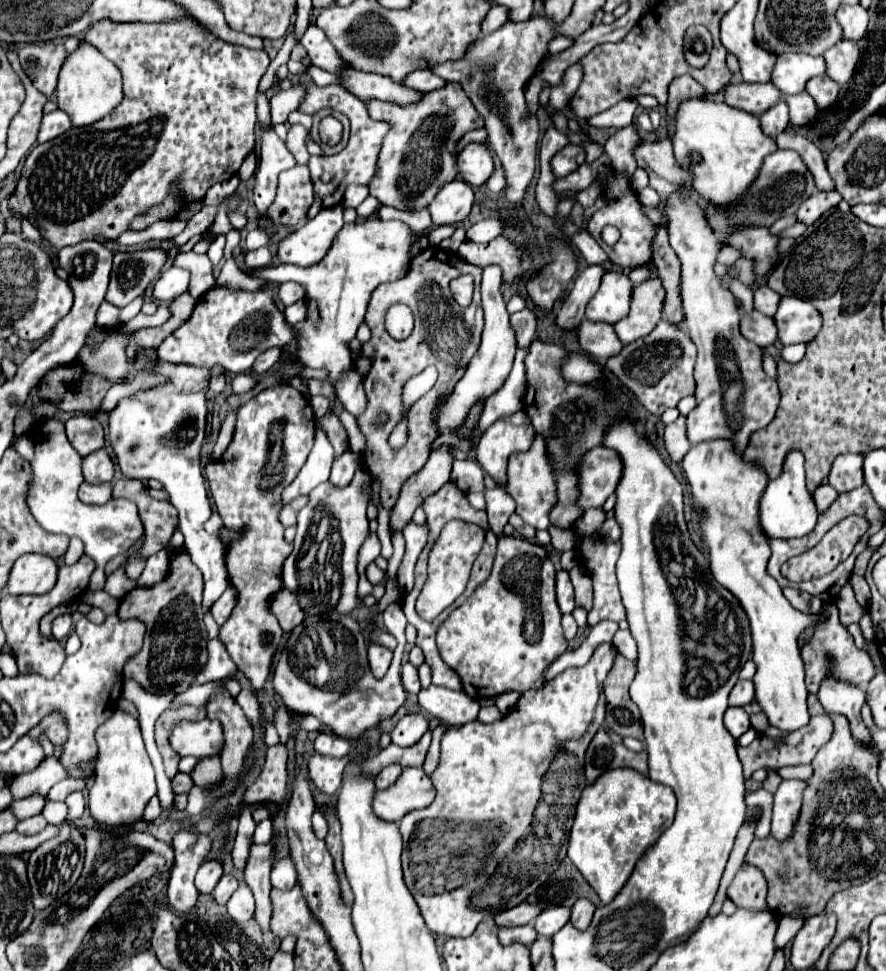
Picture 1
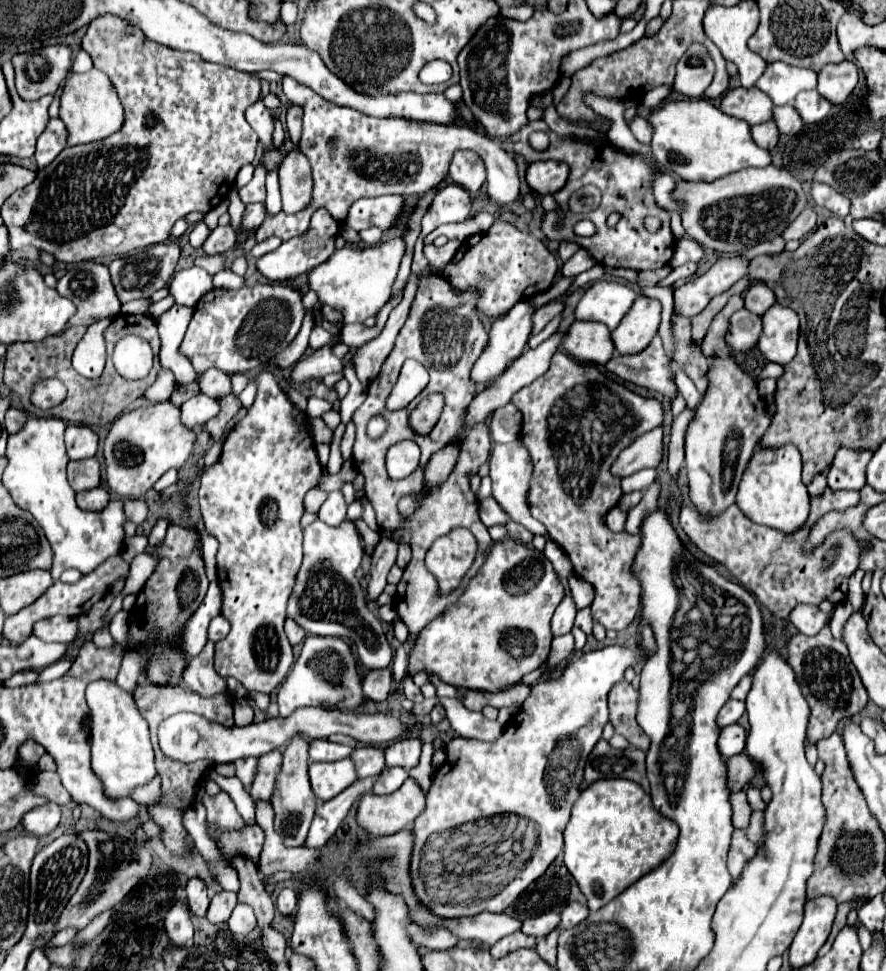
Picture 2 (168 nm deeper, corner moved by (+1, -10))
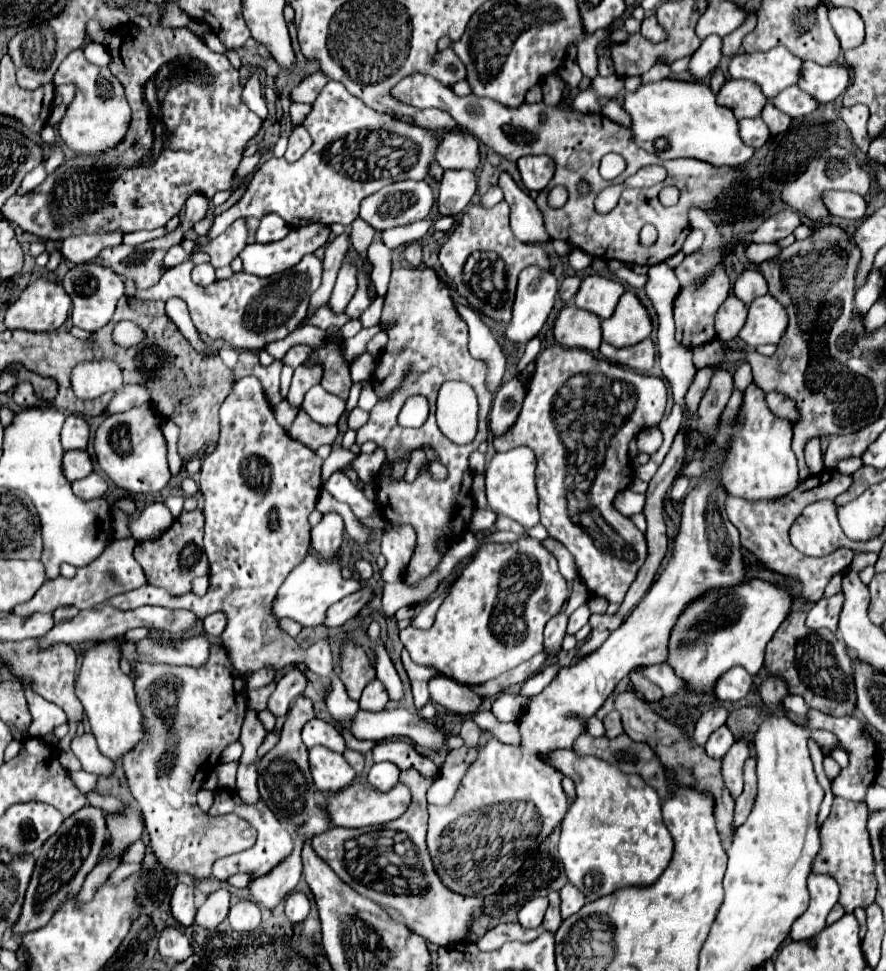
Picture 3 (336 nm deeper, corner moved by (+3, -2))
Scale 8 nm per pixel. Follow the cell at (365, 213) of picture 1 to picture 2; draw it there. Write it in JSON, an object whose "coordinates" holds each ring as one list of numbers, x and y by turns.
{"coordinates":[[367,228,367,230,361,230,359,236,361,236,361,240,363,240,365,244,369,244,369,246,381,242,381,230,379,230,379,228]]}

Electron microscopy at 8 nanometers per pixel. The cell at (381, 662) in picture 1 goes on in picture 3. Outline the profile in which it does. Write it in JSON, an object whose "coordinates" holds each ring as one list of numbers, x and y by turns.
{"coordinates":[[373,680,363,690,363,694,359,698,359,708,367,710,367,712,379,712,379,710,385,710,387,702,389,702,389,696,387,696,385,686,381,686,379,680]]}

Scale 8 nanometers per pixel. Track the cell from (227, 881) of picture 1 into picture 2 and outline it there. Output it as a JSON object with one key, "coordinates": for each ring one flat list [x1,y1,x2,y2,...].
{"coordinates":[[217,892,213,898,211,898,211,904,209,904,209,910,207,910,207,920,211,924,221,924,221,922,227,922,233,908,237,904,237,894,235,892]]}

